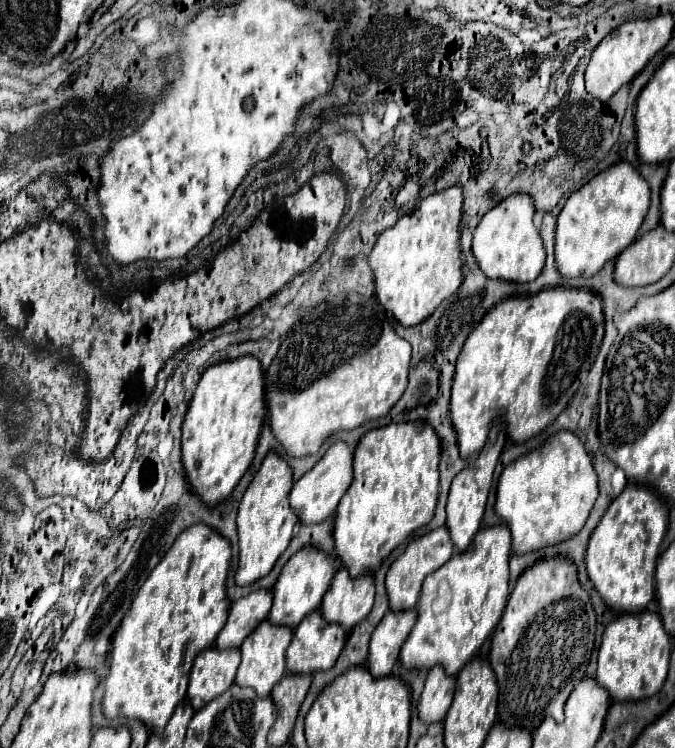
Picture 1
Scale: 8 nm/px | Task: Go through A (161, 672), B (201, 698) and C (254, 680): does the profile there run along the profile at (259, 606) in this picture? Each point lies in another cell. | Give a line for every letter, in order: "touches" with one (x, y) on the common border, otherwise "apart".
A: touches (224, 624)
B: touches (226, 648)
C: touches (251, 631)

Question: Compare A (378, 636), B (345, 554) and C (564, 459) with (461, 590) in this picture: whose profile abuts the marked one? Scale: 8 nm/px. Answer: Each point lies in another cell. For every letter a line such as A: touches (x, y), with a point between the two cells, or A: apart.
A: touches (409, 634)
B: apart
C: touches (510, 536)

